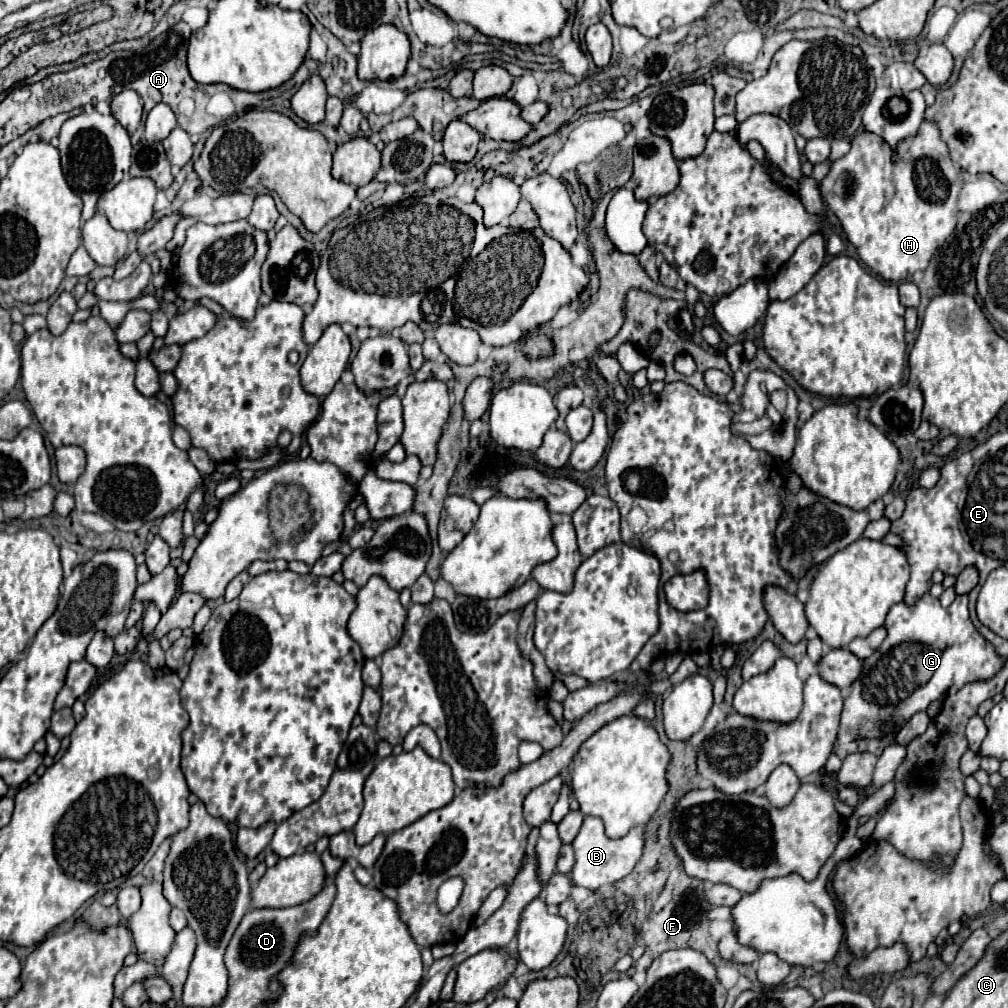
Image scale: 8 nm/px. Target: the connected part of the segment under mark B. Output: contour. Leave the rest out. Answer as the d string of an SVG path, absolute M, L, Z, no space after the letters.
M586 816L578 836L572 842L572 848L576 854L576 864L572 870L574 884L588 888L592 892L596 892L602 886L612 886L614 882L618 882L620 878L624 878L626 874L630 874L634 870L636 862L642 856L642 844L644 844L644 828L632 828L632 832L628 832L628 836L624 836L620 840L612 840L604 834L604 824L600 818Z

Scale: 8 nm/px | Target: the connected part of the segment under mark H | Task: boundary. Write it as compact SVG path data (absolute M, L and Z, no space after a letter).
M928 120L922 122L916 136L900 140L896 150L892 150L888 142L884 142L880 136L872 132L856 134L850 140L850 144L850 152L844 158L836 160L830 172L820 182L822 198L840 220L846 238L856 246L860 260L884 280L904 282L914 272L926 270L932 256L954 232L958 222L956 202L962 188L960 170L950 160L948 146L940 138L938 126Z

